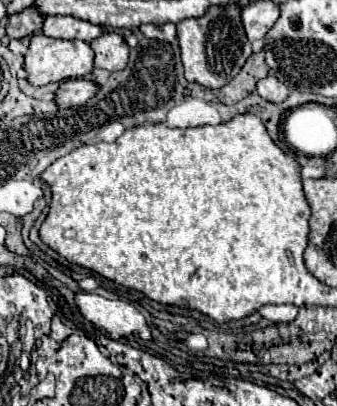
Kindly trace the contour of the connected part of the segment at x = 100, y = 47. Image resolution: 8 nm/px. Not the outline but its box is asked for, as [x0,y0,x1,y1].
[90,31,130,71]

